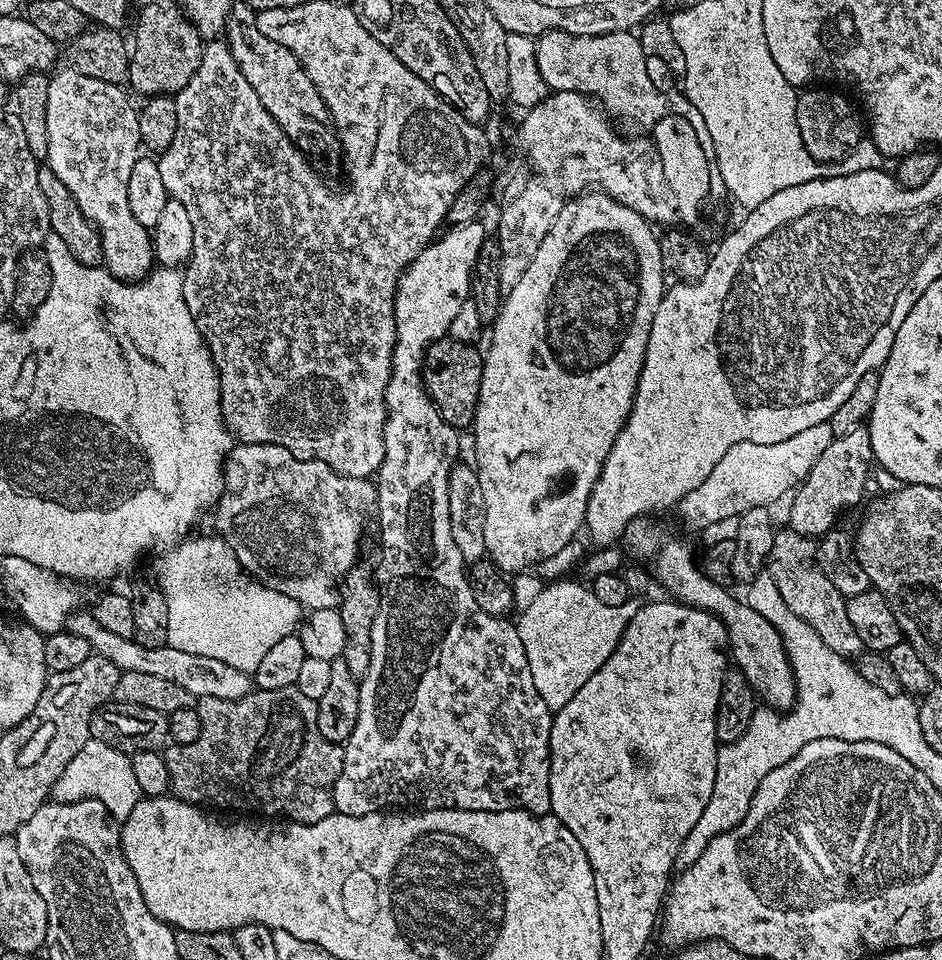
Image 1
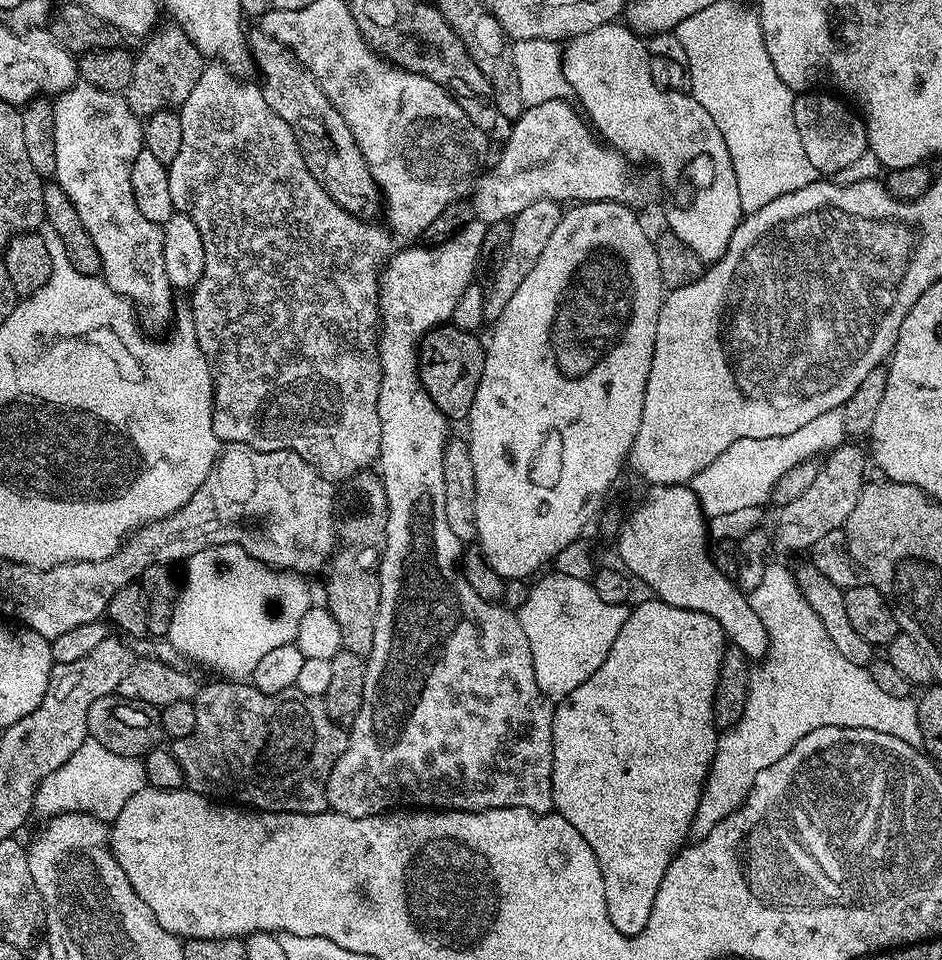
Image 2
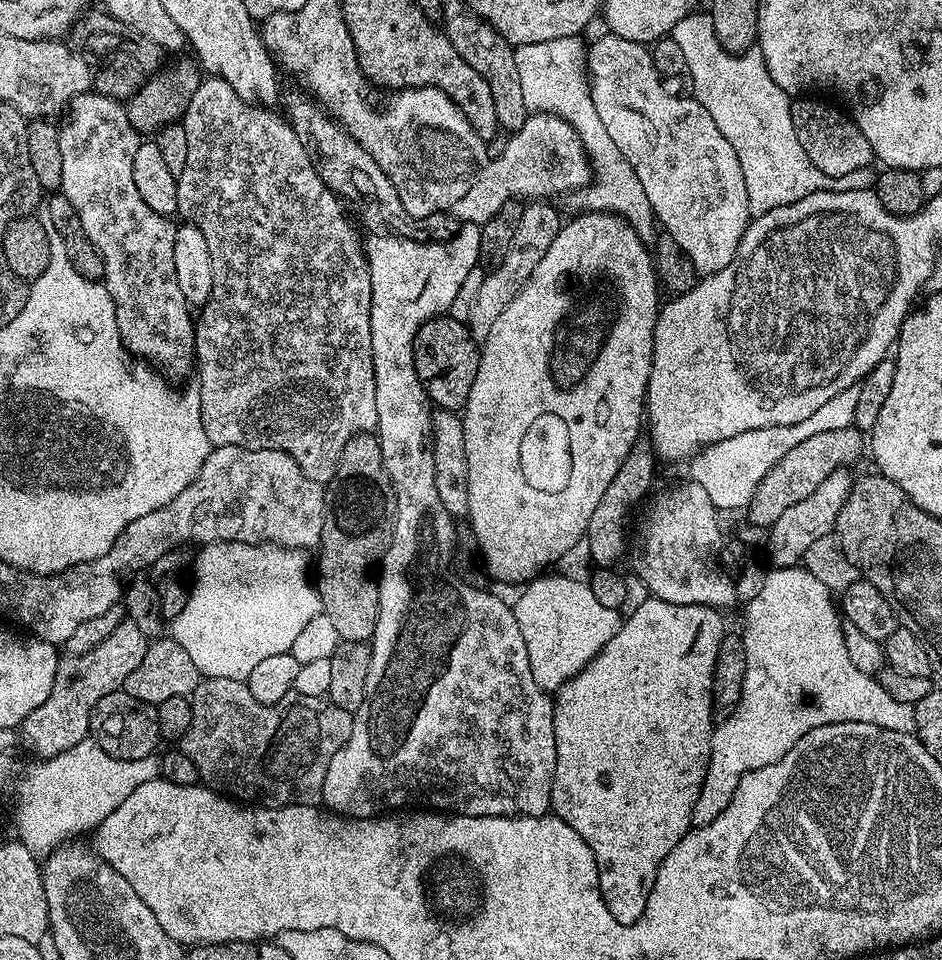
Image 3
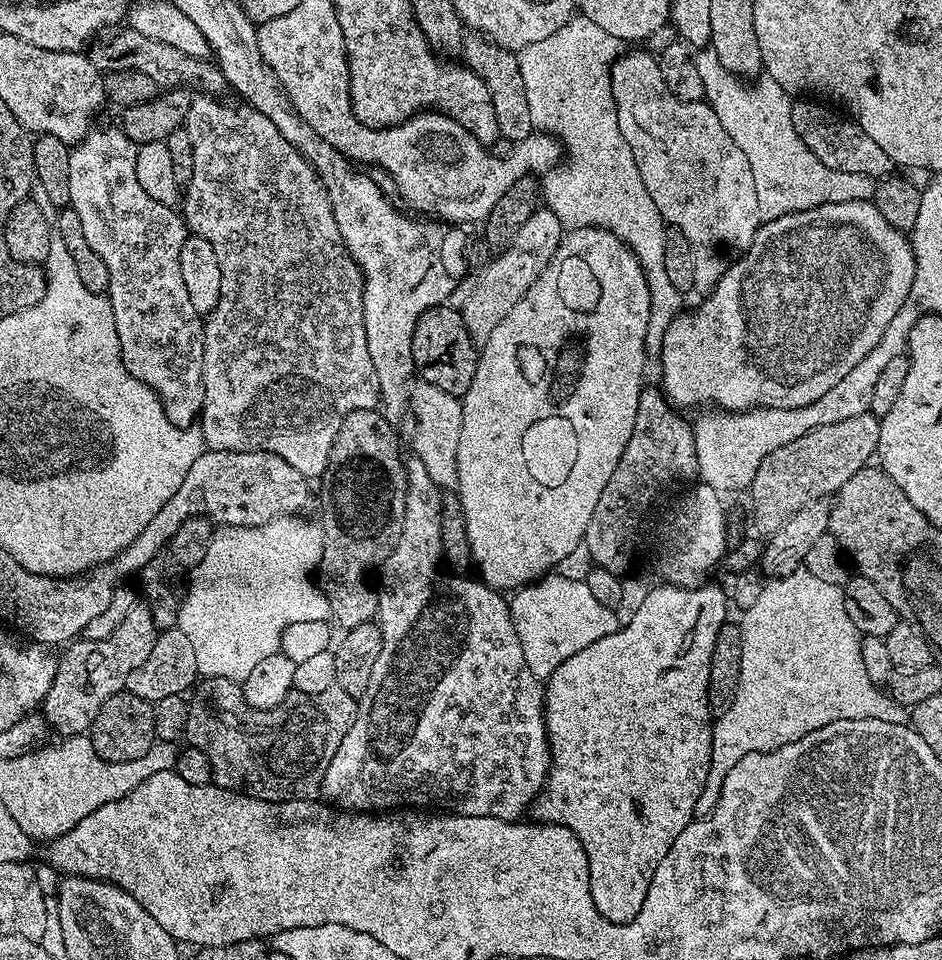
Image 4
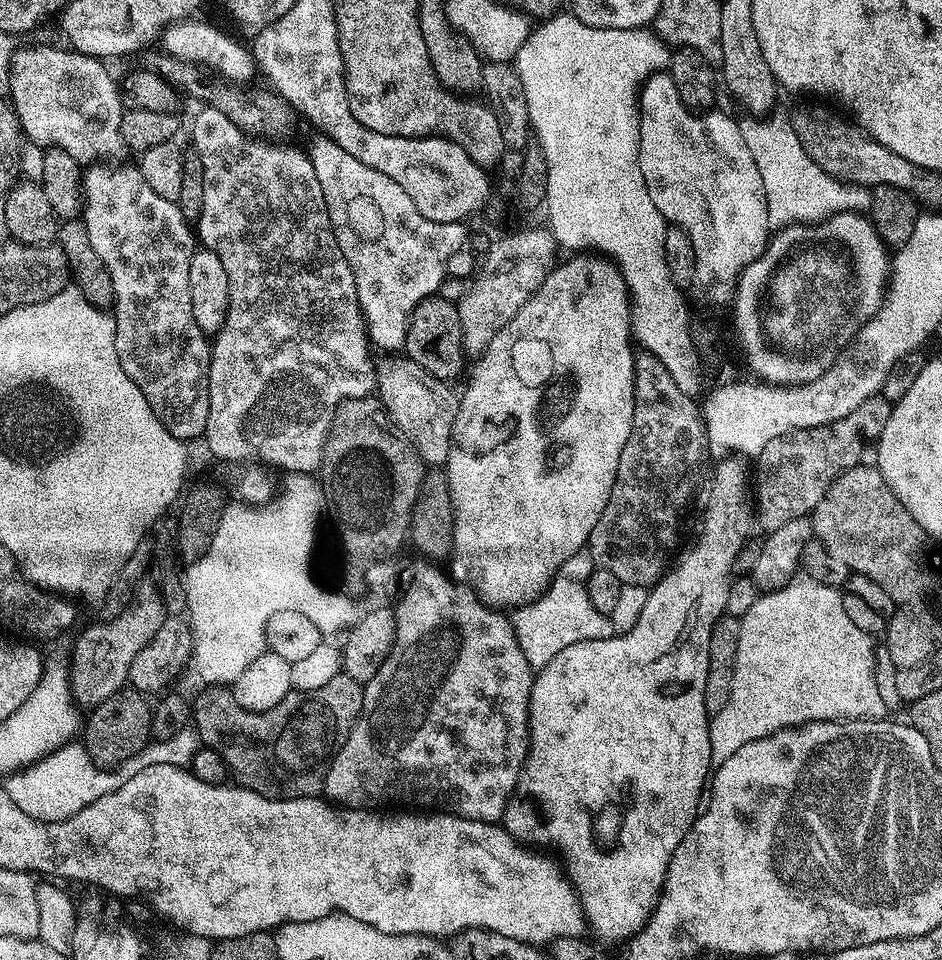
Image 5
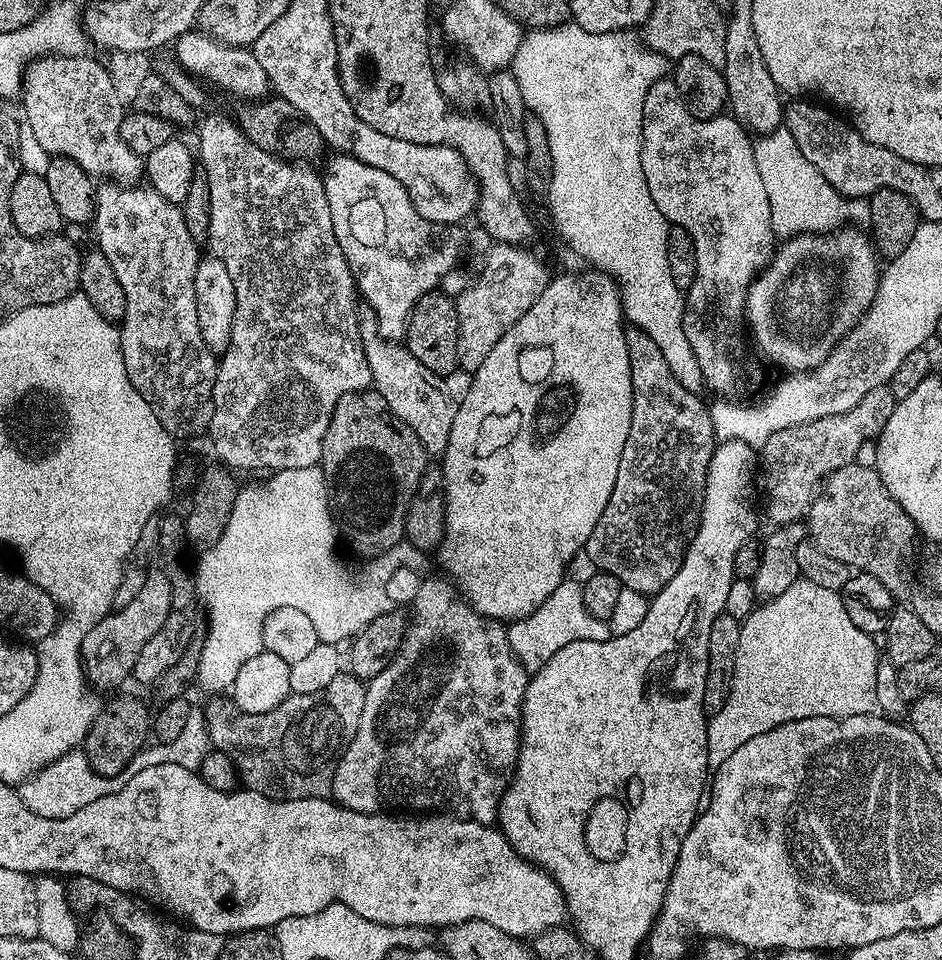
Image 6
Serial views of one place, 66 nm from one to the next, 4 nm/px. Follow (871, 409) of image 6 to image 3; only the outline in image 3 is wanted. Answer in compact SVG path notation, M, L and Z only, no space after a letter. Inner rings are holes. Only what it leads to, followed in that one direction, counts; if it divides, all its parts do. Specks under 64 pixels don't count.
M851 426L846 429L828 430L826 433L814 434L808 441L800 442L792 450L783 455L782 459L770 469L756 493L746 507L746 514L761 530L771 528L784 511L786 506L794 506L802 502L809 494L814 494L830 474L847 469L866 452L866 436L861 429Z

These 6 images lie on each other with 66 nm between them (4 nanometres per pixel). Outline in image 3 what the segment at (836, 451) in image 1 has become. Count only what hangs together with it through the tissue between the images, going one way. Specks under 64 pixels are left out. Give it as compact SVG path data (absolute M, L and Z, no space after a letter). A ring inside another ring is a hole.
M841 470L830 474L814 494L802 498L794 506L786 506L786 511L780 515L778 522L774 522L767 529L768 560L772 568L794 568L803 561L808 547L818 542L818 538L829 535L838 522L838 514L842 514L842 506L846 506L846 498L850 494L854 483L851 471Z

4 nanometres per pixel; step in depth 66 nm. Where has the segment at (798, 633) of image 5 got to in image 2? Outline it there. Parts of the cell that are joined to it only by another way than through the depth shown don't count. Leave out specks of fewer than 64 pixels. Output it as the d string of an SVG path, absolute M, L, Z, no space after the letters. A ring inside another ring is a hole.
M776 562L769 563L766 574L762 574L762 582L758 590L748 596L754 614L762 620L768 635L768 654L759 661L760 664L751 669L746 694L746 710L742 710L742 718L733 728L723 729L716 741L716 753L708 771L708 781L704 784L704 793L698 802L698 810L694 814L694 822L690 833L693 841L706 838L718 822L722 822L730 814L740 808L741 802L748 797L754 778L766 766L774 766L778 758L782 758L810 730L818 730L822 726L842 726L843 728L865 728L878 730L882 734L894 734L894 738L902 738L902 742L922 745L922 730L918 726L917 701L909 698L899 700L886 694L877 686L871 671L862 666L854 666L838 654L836 644L830 642L830 634L826 634L826 626L822 626L822 618L814 614L810 602L796 585L793 569L783 568Z

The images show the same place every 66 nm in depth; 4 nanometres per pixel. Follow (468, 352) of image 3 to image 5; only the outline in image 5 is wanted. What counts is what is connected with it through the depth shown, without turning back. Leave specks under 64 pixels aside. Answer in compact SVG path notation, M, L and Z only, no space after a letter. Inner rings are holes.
M443 294L425 298L412 311L412 316L408 320L408 333L404 339L403 351L408 352L407 359L411 363L422 366L422 370L426 370L426 374L434 378L445 382L456 382L452 380L458 379L460 375L463 377L466 353L459 307Z

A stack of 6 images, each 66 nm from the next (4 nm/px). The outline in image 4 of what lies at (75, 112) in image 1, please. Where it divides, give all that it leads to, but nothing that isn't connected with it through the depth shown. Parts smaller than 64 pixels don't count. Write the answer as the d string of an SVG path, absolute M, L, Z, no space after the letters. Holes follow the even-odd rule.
M93 127L81 142L69 151L70 156L70 207L82 222L82 234L106 262L110 274L108 301L114 310L114 330L118 330L120 357L126 370L138 382L150 386L162 402L166 418L179 428L191 428L204 410L204 320L190 302L190 290L182 278L182 246L190 235L184 217L173 205L154 202L138 183L136 165L137 145L126 138L124 129Z

